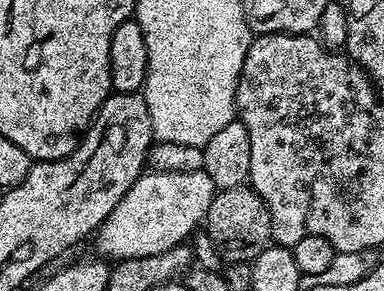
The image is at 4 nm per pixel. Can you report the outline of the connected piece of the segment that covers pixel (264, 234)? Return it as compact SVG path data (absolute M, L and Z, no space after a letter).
M246 184L219 189L215 193L206 213L204 230L209 234L215 249L227 263L251 263L256 256L260 256L260 252L264 252L264 248L272 244L270 236L272 224L268 208L264 200L260 200L258 193Z

